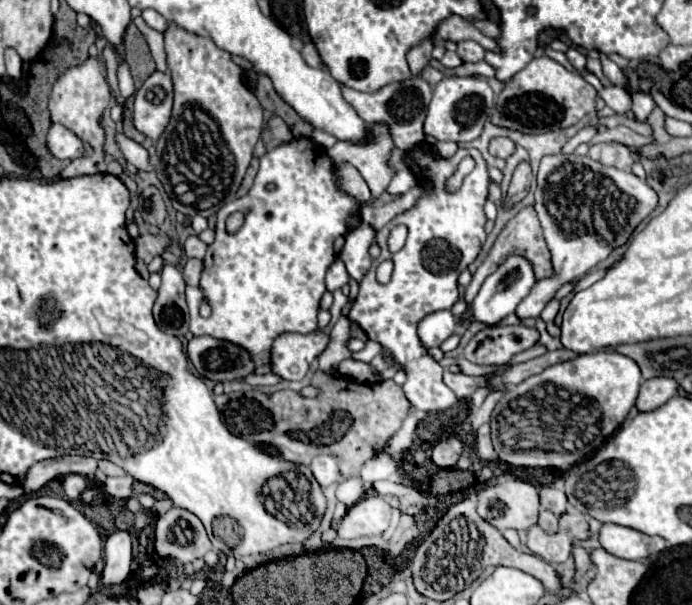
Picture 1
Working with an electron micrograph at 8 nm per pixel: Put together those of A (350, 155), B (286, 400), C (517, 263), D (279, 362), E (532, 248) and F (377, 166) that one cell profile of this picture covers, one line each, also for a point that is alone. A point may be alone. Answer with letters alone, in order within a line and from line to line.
A F
B
C
D
E

